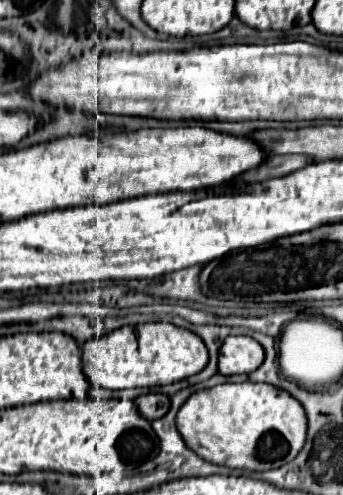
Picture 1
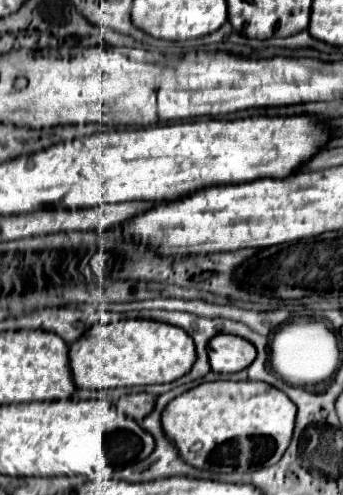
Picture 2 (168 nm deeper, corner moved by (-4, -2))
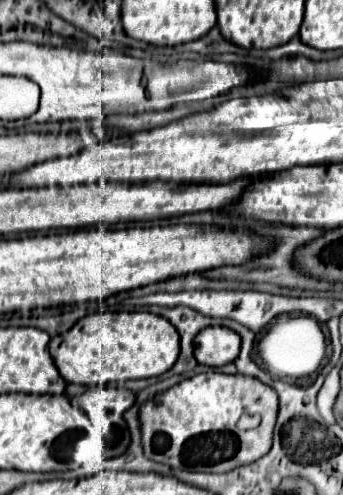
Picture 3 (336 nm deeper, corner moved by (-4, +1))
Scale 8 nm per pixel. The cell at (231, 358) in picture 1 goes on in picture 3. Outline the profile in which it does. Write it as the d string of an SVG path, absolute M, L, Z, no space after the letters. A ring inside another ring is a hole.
M213 326L199 332L193 340L193 346L199 364L219 368L237 360L241 352L241 336L231 328Z

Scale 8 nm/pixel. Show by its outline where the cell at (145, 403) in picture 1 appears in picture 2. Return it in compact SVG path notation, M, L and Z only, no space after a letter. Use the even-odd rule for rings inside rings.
M141 391L141 393L129 393L129 395L123 395L121 397L121 409L127 417L139 421L147 415L147 411L153 409L153 403L155 403L155 397Z

